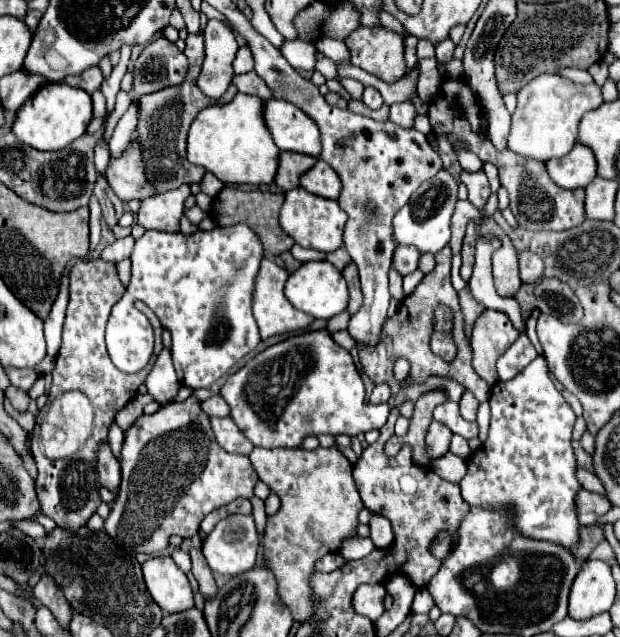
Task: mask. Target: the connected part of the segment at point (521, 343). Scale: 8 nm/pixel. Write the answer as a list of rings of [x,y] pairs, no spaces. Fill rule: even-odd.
[[[525,333],[497,359],[497,375],[499,379],[513,379],[519,371],[523,371],[538,356]]]

